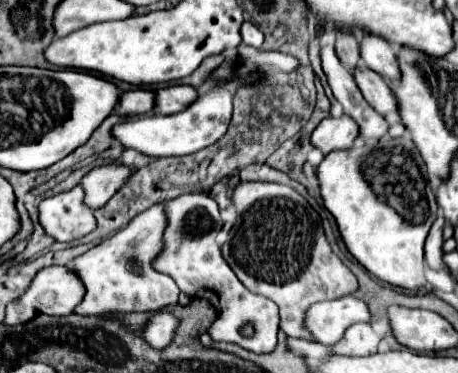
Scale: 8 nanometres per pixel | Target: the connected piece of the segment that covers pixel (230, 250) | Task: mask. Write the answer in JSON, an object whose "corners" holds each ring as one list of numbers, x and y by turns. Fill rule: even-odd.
{"corners":[[239,183,229,193,245,227,233,233,231,243,223,245,223,257,253,293,261,293,279,305,281,329,289,337,315,341,305,329,307,307,355,293,359,289,357,277,331,251,317,211,313,209,311,223,311,205,291,187,279,183]]}

